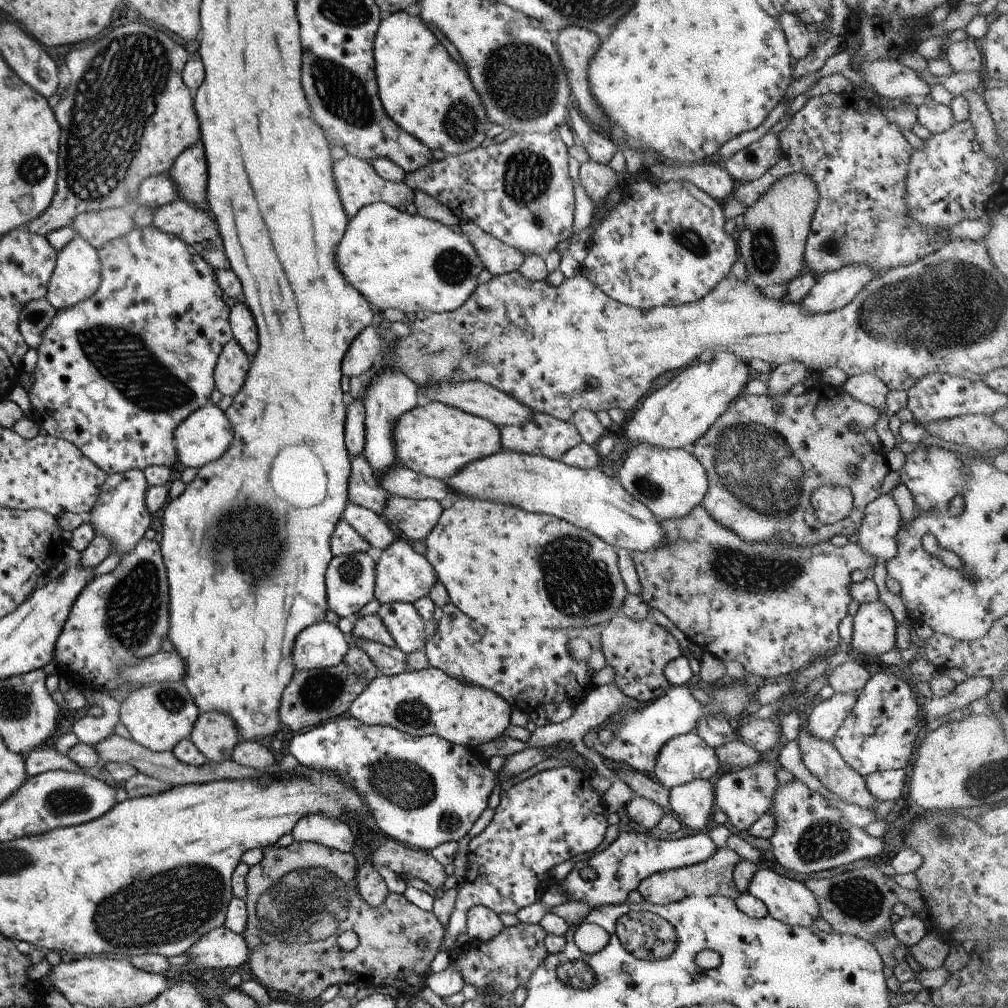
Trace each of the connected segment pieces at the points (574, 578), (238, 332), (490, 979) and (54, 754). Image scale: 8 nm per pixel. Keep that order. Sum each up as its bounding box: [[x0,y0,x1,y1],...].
[[421,497,627,636],[227,301,257,358],[449,923,548,1001],[24,747,82,777]]

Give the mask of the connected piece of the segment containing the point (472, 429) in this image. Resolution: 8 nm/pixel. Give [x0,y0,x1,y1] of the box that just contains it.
[392,401,499,481]

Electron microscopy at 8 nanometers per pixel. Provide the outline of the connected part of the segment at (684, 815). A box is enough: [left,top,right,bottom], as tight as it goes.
[668,779,713,832]

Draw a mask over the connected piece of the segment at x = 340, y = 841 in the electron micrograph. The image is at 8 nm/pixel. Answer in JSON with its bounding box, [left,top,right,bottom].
[291,814,355,853]

